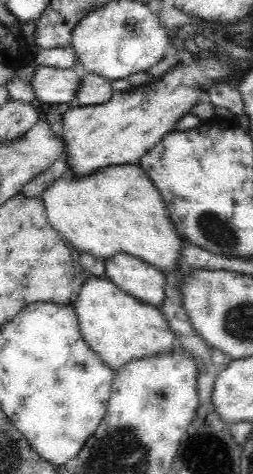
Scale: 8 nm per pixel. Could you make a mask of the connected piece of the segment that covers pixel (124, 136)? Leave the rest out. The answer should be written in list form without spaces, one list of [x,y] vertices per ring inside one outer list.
[[[203,55],[193,65],[177,65],[146,86],[135,86],[124,92],[114,92],[111,99],[101,105],[72,104],[65,107],[65,111],[62,111],[62,139],[65,142],[65,164],[67,164],[68,174],[82,178],[94,174],[96,170],[103,169],[104,166],[139,164],[140,158],[155,147],[166,133],[175,130],[175,125],[183,115],[190,113],[189,110],[198,103],[201,93],[208,92],[209,87],[217,79],[221,77],[227,79],[231,75],[233,71],[229,69],[227,61],[223,61],[221,57]]]

